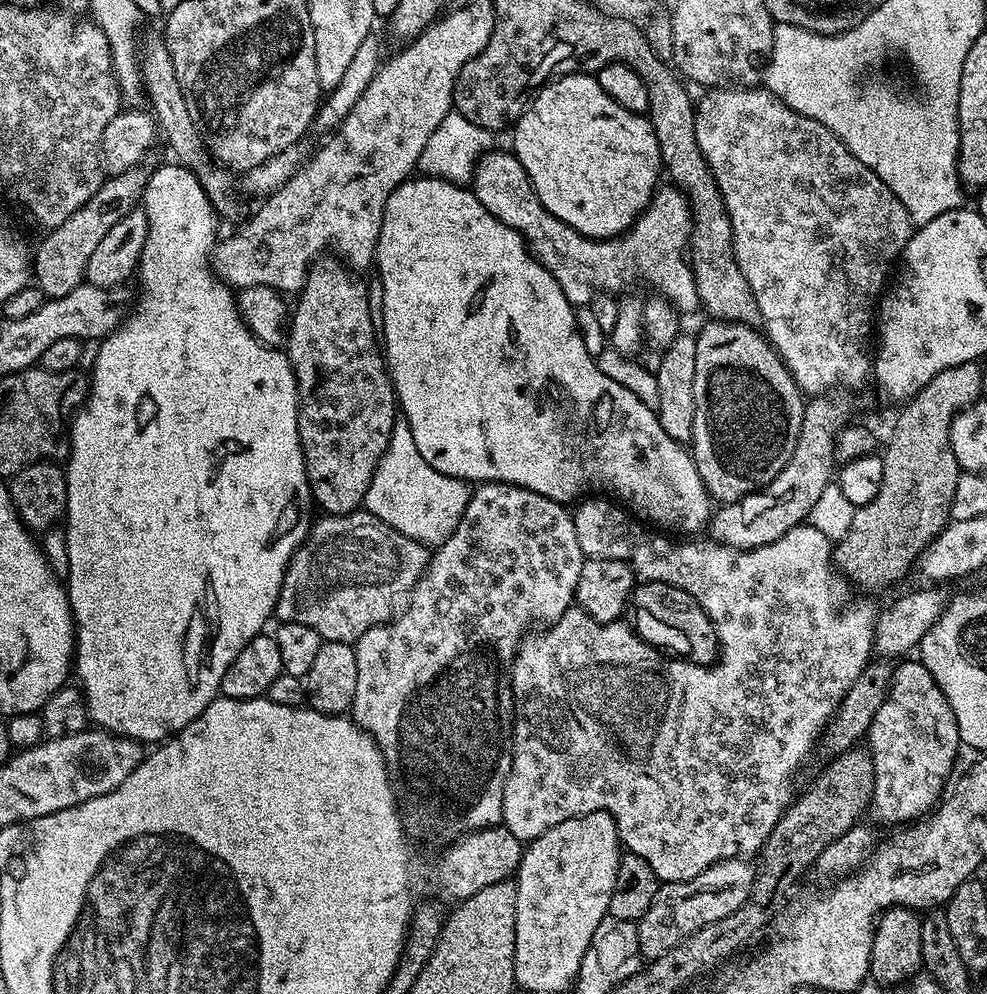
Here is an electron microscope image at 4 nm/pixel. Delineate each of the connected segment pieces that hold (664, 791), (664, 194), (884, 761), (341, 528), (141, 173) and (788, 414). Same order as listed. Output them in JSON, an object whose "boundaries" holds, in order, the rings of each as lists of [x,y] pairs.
{"boundaries":[[[[807,522],[782,534],[782,538],[757,548],[741,550],[717,544],[716,568],[724,568],[724,588],[716,584],[716,622],[713,625],[718,641],[718,662],[712,665],[689,664],[679,658],[670,658],[666,662],[663,660],[665,657],[637,636],[627,623],[620,620],[599,623],[578,606],[565,611],[562,618],[545,627],[542,634],[527,635],[510,665],[514,713],[512,769],[506,778],[502,798],[503,827],[508,828],[514,838],[531,842],[546,834],[546,830],[558,826],[558,822],[591,812],[608,812],[616,823],[621,845],[638,854],[638,858],[646,858],[656,879],[666,884],[698,878],[702,870],[720,860],[755,857],[793,799],[791,784],[796,771],[807,762],[812,747],[817,747],[824,727],[839,710],[842,698],[846,698],[854,686],[854,678],[862,674],[874,656],[878,608],[868,600],[848,600],[850,584],[834,570],[833,551],[833,541]]],[[[489,150],[476,164],[476,173],[472,176],[470,191],[476,195],[478,202],[494,214],[506,226],[510,226],[517,234],[523,238],[528,246],[529,252],[536,257],[542,267],[550,270],[554,282],[562,286],[562,294],[574,306],[591,305],[593,298],[597,294],[619,294],[618,292],[627,293],[632,283],[637,280],[640,284],[653,284],[655,291],[663,296],[665,300],[672,303],[677,313],[697,311],[700,308],[700,299],[698,298],[698,286],[694,282],[694,274],[689,260],[688,239],[692,237],[692,207],[688,205],[688,198],[675,186],[657,187],[652,194],[652,202],[641,212],[632,227],[627,232],[622,232],[618,236],[611,238],[593,238],[584,236],[578,230],[566,226],[538,198],[522,162],[508,150],[505,152],[496,152]]],[[[908,659],[895,665],[892,684],[866,737],[874,764],[870,816],[880,824],[900,824],[896,826],[921,819],[941,799],[953,775],[956,755],[962,752],[958,722],[946,694],[919,659]]],[[[366,510],[320,519],[309,527],[308,537],[290,558],[274,616],[280,622],[302,622],[318,630],[325,641],[355,645],[366,630],[393,619],[392,603],[420,581],[430,552]]],[[[144,166],[109,175],[98,194],[94,194],[86,206],[74,210],[62,226],[51,229],[45,235],[48,237],[34,248],[34,284],[44,292],[45,297],[70,294],[70,290],[85,283],[84,271],[86,262],[90,262],[90,254],[94,254],[98,242],[106,238],[107,232],[141,203],[149,175],[149,169],[144,169]]],[[[709,319],[707,323],[708,325],[701,332],[697,331],[695,333],[698,354],[694,354],[694,386],[692,387],[692,393],[694,394],[694,426],[692,427],[690,451],[698,474],[713,501],[739,502],[745,496],[749,496],[751,492],[759,492],[767,488],[771,480],[778,478],[778,474],[786,466],[786,462],[790,462],[790,458],[798,446],[798,430],[802,430],[806,396],[805,393],[800,391],[800,387],[796,385],[796,380],[788,371],[787,366],[784,365],[784,361],[781,360],[775,348],[768,343],[767,339],[755,327],[730,320]]]]}

